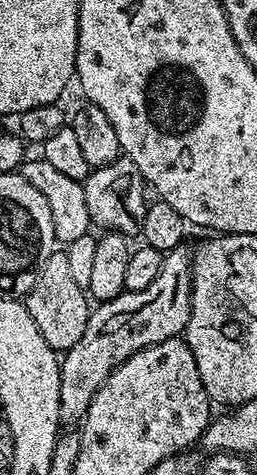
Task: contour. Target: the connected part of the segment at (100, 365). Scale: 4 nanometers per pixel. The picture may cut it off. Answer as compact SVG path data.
M185 244L177 245L162 259L160 275L140 291L123 291L111 301L103 301L93 306L88 327L76 343L76 347L65 350L60 361L59 422L78 423L86 416L88 407L108 379L108 375L120 363L124 363L133 353L164 343L169 337L186 332L190 318L190 270L192 253Z

